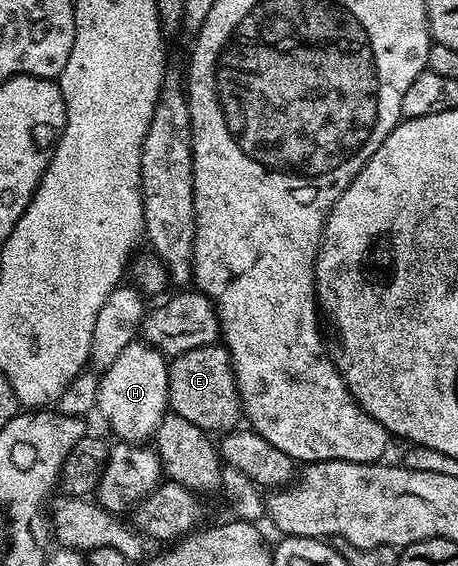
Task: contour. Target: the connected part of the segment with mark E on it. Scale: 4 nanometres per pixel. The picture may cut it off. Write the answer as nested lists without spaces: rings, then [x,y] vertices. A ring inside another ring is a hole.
[[[222,345],[202,346],[175,356],[168,364],[168,405],[203,431],[233,430],[241,422],[242,408],[228,350]]]

